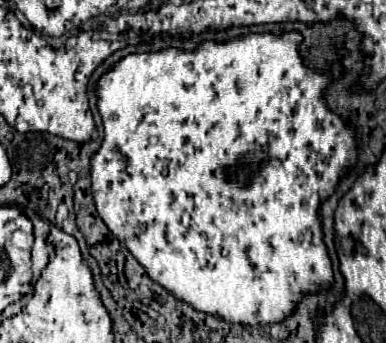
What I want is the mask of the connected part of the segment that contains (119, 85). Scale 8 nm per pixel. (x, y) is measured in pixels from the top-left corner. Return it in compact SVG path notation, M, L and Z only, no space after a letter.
M255 33L223 45L207 41L191 53L165 49L159 53L127 55L97 83L97 109L103 117L105 139L101 149L91 157L91 193L99 217L109 227L113 237L127 245L131 255L145 267L147 275L153 281L175 293L177 299L191 303L195 309L213 313L215 317L231 323L257 325L281 321L291 313L301 293L317 291L333 281L331 259L323 243L317 209L321 199L329 197L335 191L343 171L357 161L357 147L353 131L343 125L343 121L335 113L331 113L323 101L323 89L329 77L313 73L303 65L297 53L299 43L299 33L285 33L281 37L271 33Z

